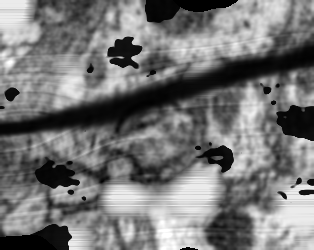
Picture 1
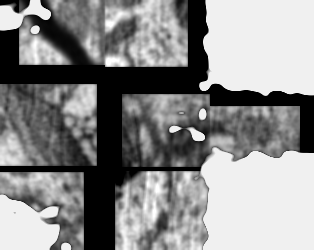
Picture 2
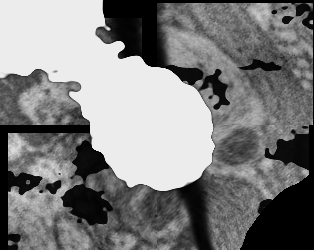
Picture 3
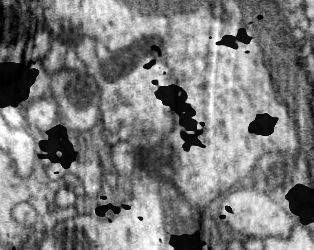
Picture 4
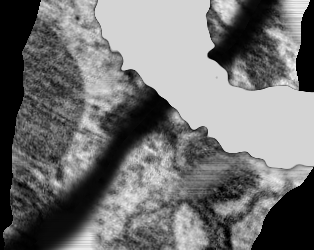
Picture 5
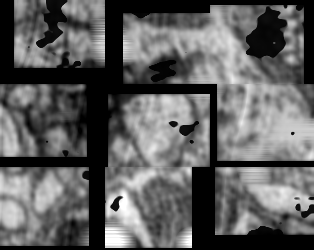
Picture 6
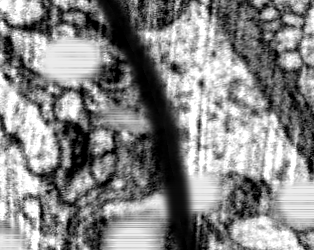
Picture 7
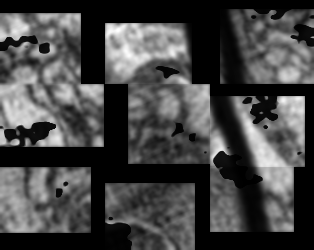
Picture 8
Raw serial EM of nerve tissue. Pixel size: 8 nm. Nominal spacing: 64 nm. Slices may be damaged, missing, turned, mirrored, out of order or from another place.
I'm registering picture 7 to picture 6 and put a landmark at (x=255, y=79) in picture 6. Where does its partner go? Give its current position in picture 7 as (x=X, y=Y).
(x=241, y=86)

